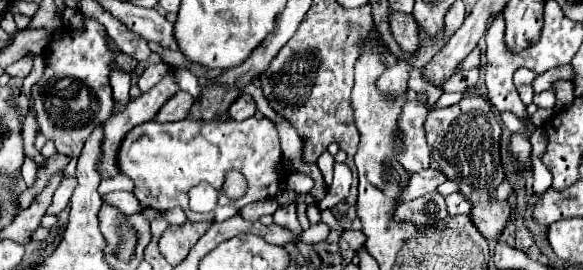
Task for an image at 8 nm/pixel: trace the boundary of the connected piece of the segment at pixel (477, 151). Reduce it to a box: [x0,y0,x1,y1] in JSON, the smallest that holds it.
[424,92,510,238]

